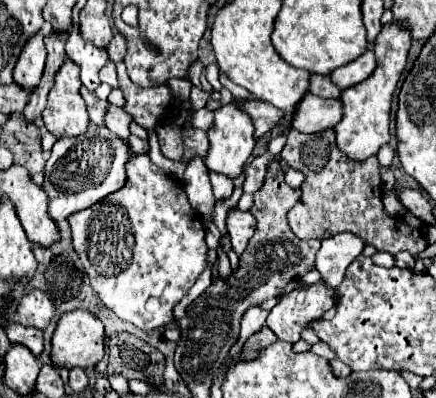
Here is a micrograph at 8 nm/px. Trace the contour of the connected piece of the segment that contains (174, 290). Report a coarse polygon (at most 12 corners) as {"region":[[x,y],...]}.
{"region":[[132,153],[70,215],[102,303],[152,331],[208,267],[182,183]]}

